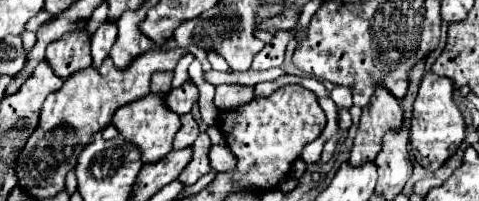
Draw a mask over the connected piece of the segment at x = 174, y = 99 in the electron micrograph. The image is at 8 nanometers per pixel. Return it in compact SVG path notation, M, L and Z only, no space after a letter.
M185 83L185 85L177 87L177 89L171 89L171 91L165 95L165 105L167 105L173 113L177 113L177 115L185 115L185 113L191 111L193 103L197 101L197 97L199 97L197 87Z

